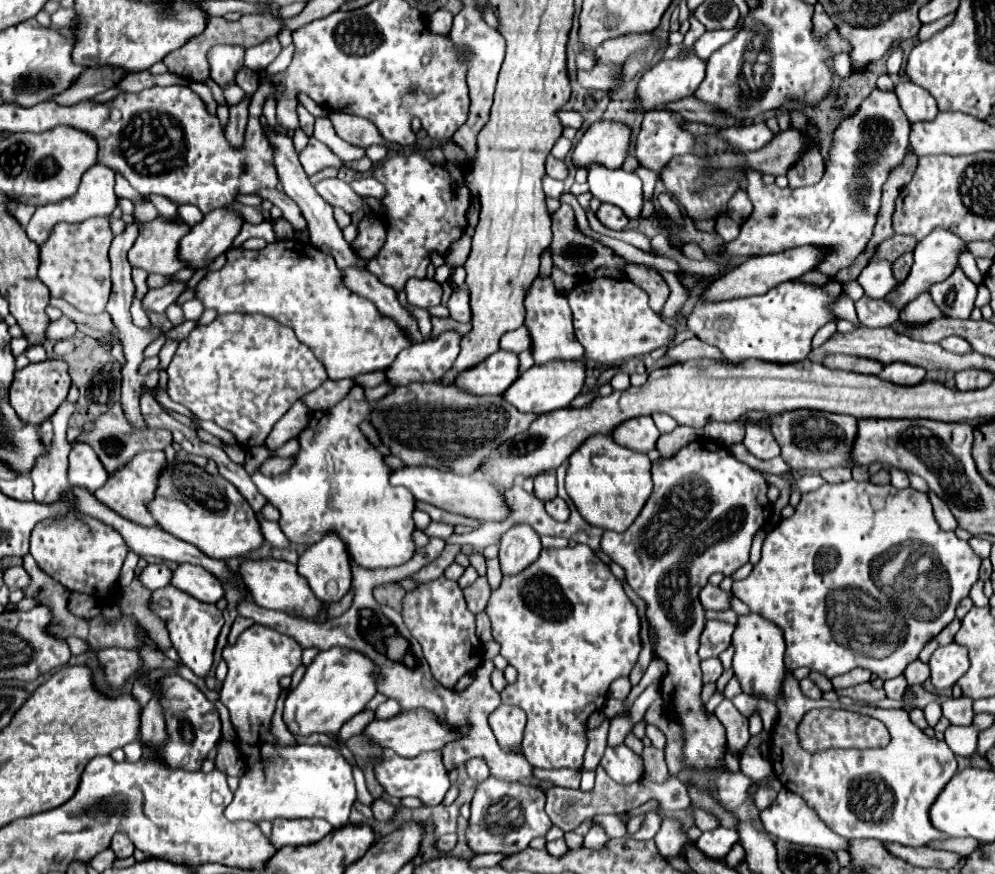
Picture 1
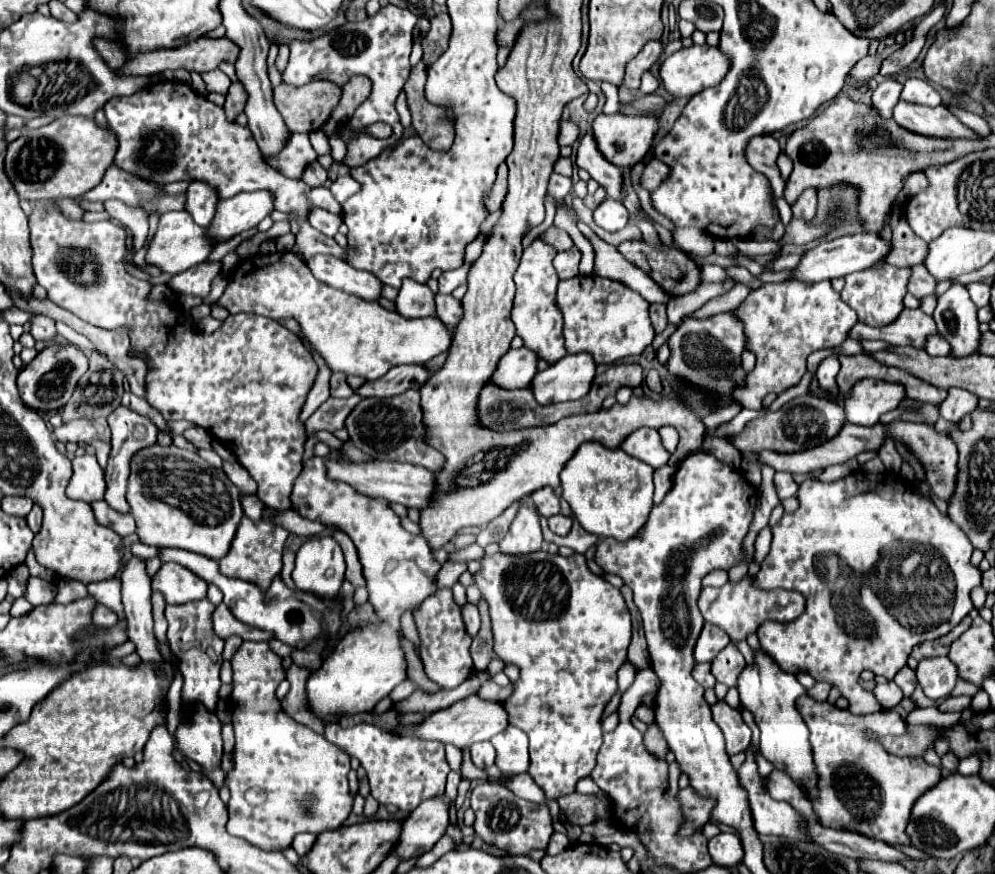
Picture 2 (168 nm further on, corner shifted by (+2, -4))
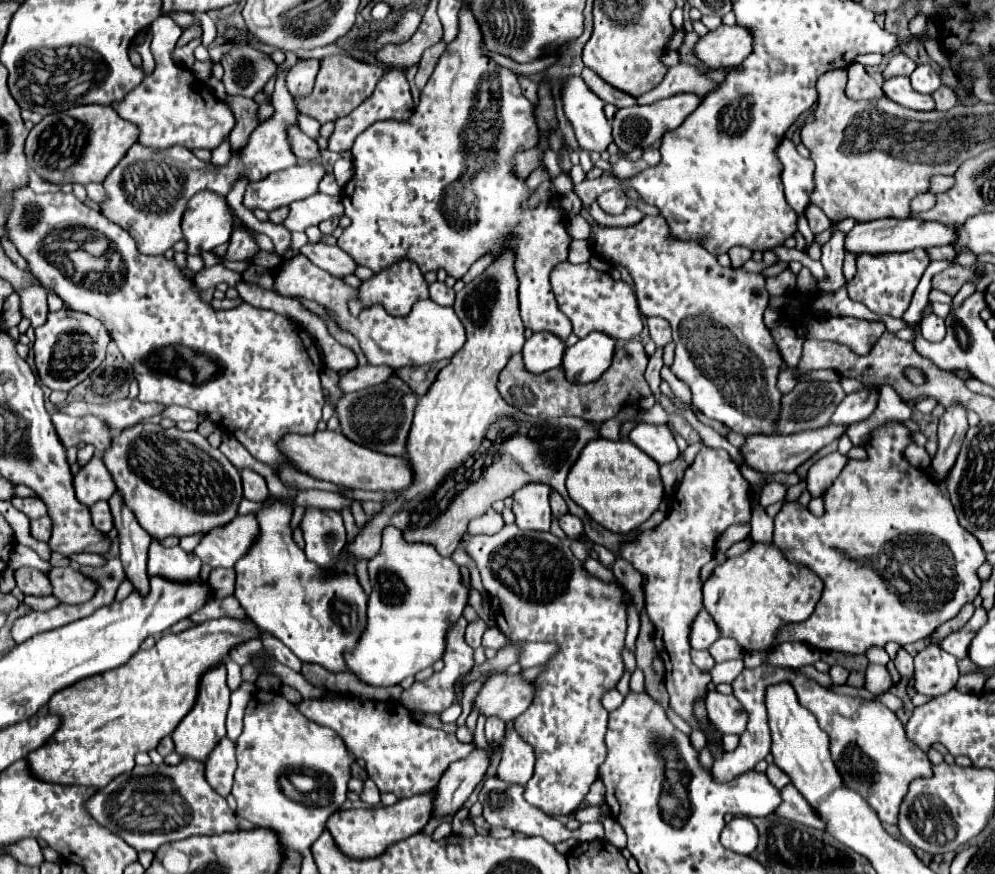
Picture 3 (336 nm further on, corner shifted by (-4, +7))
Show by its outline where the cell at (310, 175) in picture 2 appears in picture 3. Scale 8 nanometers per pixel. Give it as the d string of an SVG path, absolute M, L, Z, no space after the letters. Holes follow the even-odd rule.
M288 126L286 128L286 136L288 136L288 142L290 142L290 146L292 146L292 152L294 152L294 156L300 160L318 160L320 158L320 148L318 148L318 144L312 140L312 138L308 138L300 128L296 128L296 126Z

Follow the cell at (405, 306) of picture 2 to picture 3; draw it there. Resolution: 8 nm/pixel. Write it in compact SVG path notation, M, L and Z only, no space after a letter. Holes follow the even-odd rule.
M398 260L398 262L392 264L392 268L386 268L378 274L374 274L370 280L364 280L358 288L356 298L348 300L348 304L350 304L350 310L352 310L350 314L358 314L364 308L370 308L374 304L382 304L388 314L406 316L412 310L412 306L418 300L424 300L424 298L428 298L428 284L426 284L420 268L412 260Z

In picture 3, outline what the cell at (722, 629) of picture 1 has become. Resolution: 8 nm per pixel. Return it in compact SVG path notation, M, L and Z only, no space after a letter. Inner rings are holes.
M700 610L690 626L690 646L694 650L706 650L720 638L720 630L716 628L716 622L712 616L708 616L706 610Z

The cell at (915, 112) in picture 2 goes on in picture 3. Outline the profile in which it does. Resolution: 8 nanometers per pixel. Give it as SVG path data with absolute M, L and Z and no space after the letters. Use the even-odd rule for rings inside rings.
M908 76L884 78L882 90L884 90L884 94L890 100L902 104L904 108L910 108L910 110L932 110L932 96L916 92L910 86L910 78Z

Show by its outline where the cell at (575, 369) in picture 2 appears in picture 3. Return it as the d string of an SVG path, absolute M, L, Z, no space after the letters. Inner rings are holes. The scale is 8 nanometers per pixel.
M592 332L578 340L578 344L570 346L564 354L562 366L568 372L568 380L578 384L598 380L602 372L612 364L614 346L616 340L604 332Z

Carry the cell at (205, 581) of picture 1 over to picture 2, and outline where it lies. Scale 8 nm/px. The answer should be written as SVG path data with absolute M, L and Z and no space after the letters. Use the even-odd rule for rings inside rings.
M164 563L152 579L152 589L164 593L166 603L180 605L204 599L208 583L178 563Z

